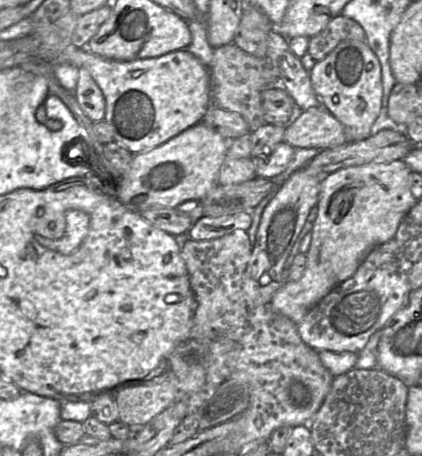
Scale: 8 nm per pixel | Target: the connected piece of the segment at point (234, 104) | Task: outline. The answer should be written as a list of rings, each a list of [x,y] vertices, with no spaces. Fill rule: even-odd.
[[[234,43],[213,48],[210,67],[212,104],[224,110],[240,114],[251,132],[267,124],[262,109],[261,94],[265,89],[282,87],[279,72],[268,57],[255,57]]]

